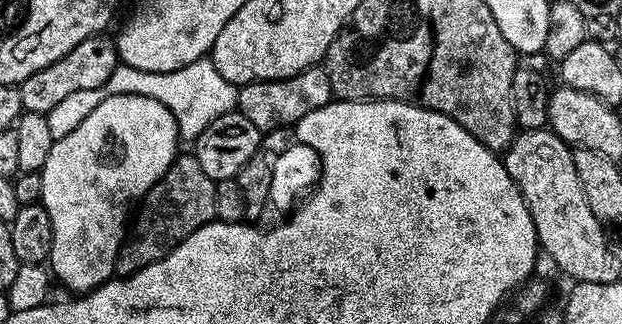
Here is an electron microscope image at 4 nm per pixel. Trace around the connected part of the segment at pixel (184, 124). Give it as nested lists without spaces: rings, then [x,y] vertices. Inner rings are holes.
[[[210,57],[198,58],[193,64],[185,64],[185,68],[173,72],[141,72],[141,68],[129,68],[120,64],[101,84],[101,88],[88,88],[82,92],[73,92],[66,100],[60,100],[56,106],[46,115],[49,120],[49,130],[53,132],[55,139],[69,136],[101,100],[109,100],[109,96],[118,94],[141,94],[155,100],[161,100],[173,112],[173,116],[179,121],[179,135],[182,139],[194,140],[217,120],[217,116],[225,116],[236,109],[239,92],[238,89],[217,72]]]

